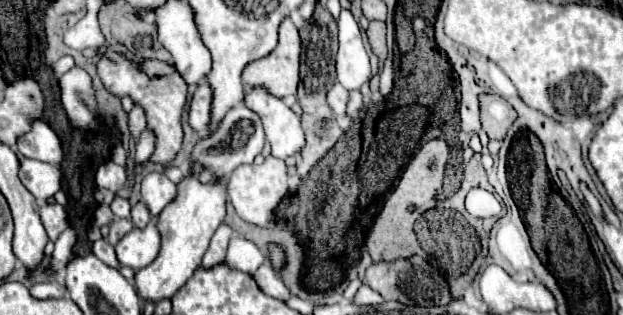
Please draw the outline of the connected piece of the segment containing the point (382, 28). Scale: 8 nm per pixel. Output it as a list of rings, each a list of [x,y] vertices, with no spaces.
[[[370,20],[366,28],[366,36],[372,52],[378,56],[378,60],[384,60],[386,58],[386,24],[380,20]]]

